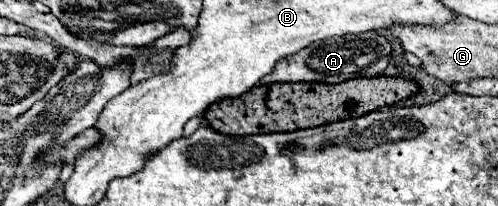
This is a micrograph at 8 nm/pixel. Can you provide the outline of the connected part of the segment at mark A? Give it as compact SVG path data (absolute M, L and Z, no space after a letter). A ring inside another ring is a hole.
M362 32L332 40L322 40L320 44L312 44L304 50L300 50L296 56L290 56L288 60L280 60L276 64L276 72L264 76L262 84L272 82L324 82L324 84L340 84L352 78L372 78L380 76L386 66L390 64L392 44L378 32Z

